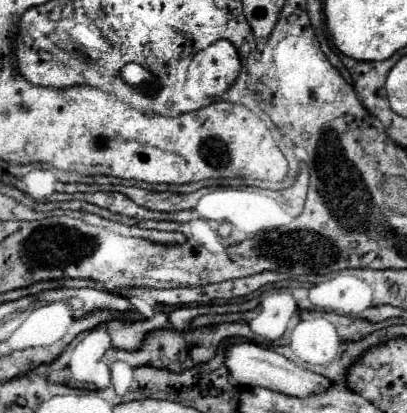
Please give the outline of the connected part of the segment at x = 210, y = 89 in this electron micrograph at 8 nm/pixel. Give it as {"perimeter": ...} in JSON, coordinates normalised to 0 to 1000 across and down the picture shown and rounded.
{"perimeter":[[[536,97],[491,121],[467,160],[452,223],[472,242],[501,242],[550,228],[590,174],[590,136],[570,102]]]}

